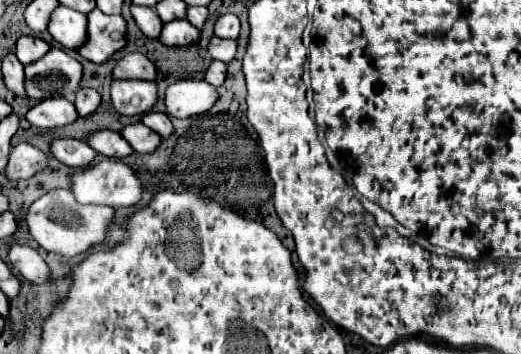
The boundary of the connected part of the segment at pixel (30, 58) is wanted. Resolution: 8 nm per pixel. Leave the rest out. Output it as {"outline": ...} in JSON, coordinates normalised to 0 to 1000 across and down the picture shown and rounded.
{"outline":[[[38,105],[31,121],[31,161],[42,184],[58,184],[84,161],[96,144],[96,127],[73,105]]]}

